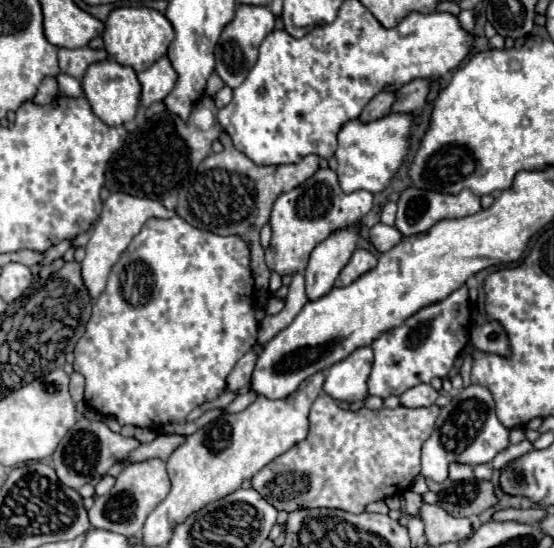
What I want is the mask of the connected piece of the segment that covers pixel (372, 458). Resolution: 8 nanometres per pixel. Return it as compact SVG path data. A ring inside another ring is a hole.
M321 394L313 402L309 414L311 428L307 438L303 442L297 442L291 450L269 462L265 468L261 468L251 478L251 486L279 512L295 512L303 508L339 508L353 514L363 512L365 506L371 502L379 502L409 490L415 476L421 472L421 446L431 436L439 410L441 408L433 404L429 408L397 406L393 410L359 408L351 412L343 410L331 396Z

